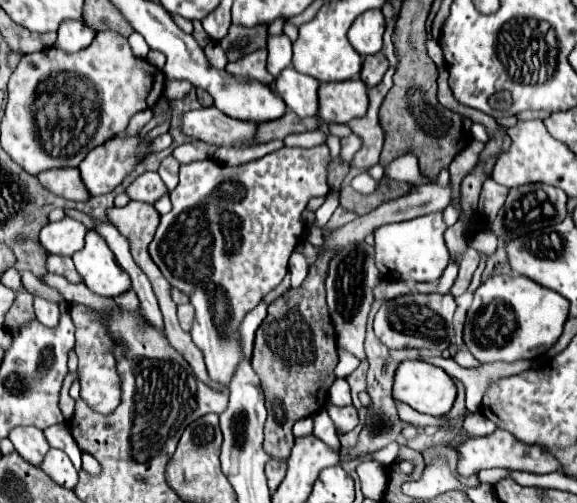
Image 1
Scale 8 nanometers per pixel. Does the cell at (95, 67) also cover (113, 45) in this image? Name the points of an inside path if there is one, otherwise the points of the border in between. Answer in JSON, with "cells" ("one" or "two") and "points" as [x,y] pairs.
{"cells":"one","points":[[103,56]]}

